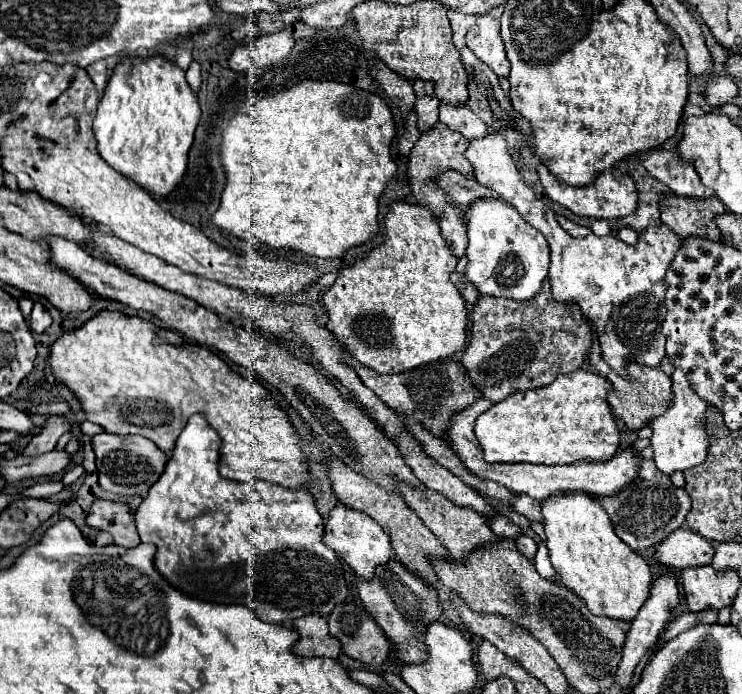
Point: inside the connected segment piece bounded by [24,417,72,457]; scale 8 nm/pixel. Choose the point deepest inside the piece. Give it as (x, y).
(46, 440)

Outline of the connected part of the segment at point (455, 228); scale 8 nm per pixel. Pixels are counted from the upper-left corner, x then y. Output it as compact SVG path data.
M448 209L448 213L444 213L444 217L440 219L440 229L442 229L442 235L446 237L452 253L460 259L466 253L468 237L466 237L466 229L464 229L462 221L456 219L456 209Z

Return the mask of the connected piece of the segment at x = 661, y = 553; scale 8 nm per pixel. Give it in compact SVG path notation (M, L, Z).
M690 529L672 531L662 545L656 547L656 561L668 571L680 571L686 567L710 565L714 557L712 541L692 533Z

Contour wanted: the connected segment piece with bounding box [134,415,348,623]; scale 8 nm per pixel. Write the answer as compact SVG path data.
M192 415L180 433L164 475L136 509L142 543L156 545L156 571L180 593L208 603L248 605L266 623L288 623L304 615L326 617L348 595L342 563L324 545L324 523L308 491L290 491L268 481L232 483L220 477L220 439L200 415Z

